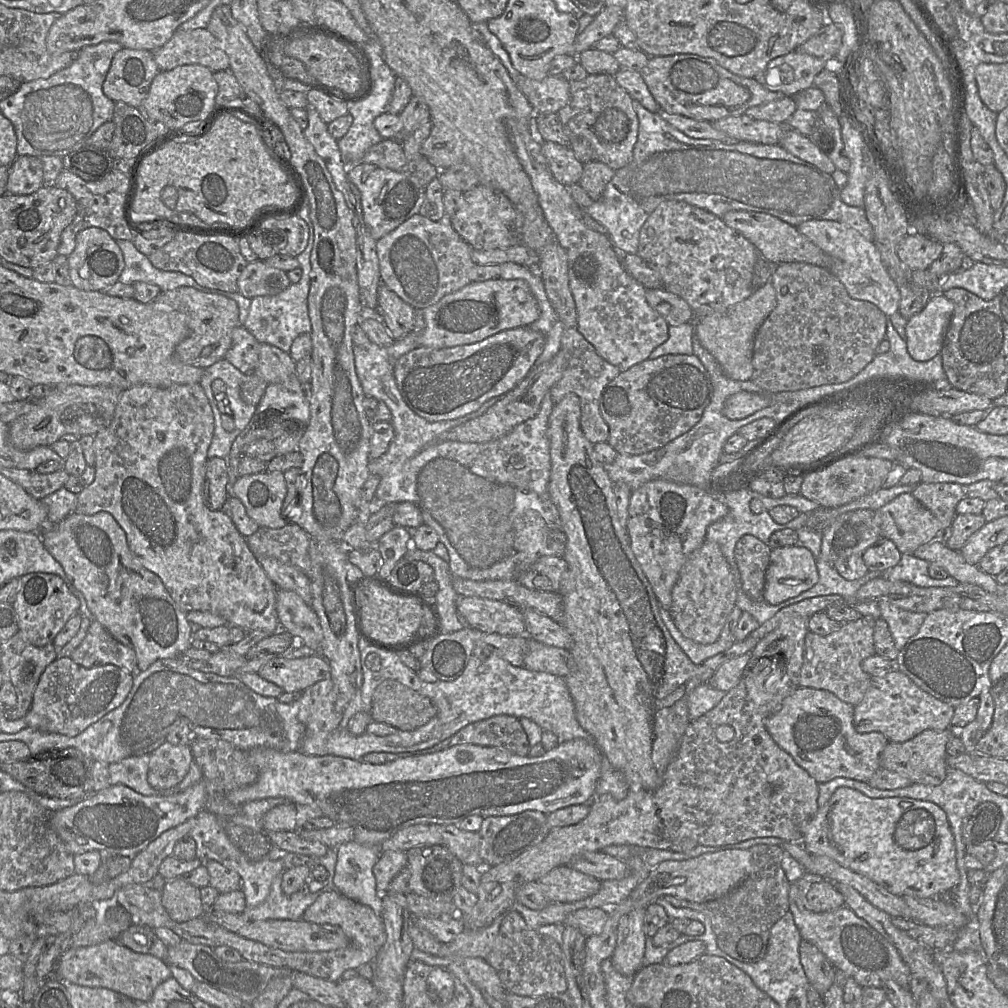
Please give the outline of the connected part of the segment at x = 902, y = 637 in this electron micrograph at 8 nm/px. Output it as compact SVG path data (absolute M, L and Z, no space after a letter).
M887 597L878 599L881 618L889 627L895 646L901 650L908 640L917 634L927 614L902 610L893 605Z

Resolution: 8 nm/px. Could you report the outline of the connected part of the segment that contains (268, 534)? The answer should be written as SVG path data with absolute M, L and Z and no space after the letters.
M288 523L279 529L260 527L246 542L257 560L276 558L308 575L310 536L298 524Z

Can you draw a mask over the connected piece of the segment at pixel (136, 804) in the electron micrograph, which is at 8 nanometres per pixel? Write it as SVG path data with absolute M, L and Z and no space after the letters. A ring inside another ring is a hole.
M203 780L171 796L145 796L123 785L110 785L74 806L55 811L51 827L73 855L98 851L133 858L165 831L194 818L206 804Z

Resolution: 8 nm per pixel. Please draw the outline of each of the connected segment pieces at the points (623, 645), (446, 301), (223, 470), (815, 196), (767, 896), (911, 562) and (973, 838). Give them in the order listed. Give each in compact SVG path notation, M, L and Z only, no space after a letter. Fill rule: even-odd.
M567 394L554 404L547 436L551 458L548 496L557 509L566 535L562 558L567 563L567 570L558 591L563 599L559 624L572 638L569 652L574 658L575 669L565 677L565 682L575 706L576 719L593 737L603 758L624 774L629 790L654 791L661 786L666 768L691 722L689 694L707 682L701 683L699 665L689 660L661 619L658 599L632 552L627 526L619 518L613 482L604 464L596 458L593 444L581 430L580 403L575 394Z
M495 278L470 282L422 310L422 315L425 327L420 335L420 347L450 348L473 344L504 330L530 326L539 318L540 309L525 280Z
M226 458L207 460L203 486L204 501L211 510L221 510L229 497L229 477Z
M633 100L633 108L638 117L638 138L632 160L615 171L601 198L584 209L587 215L606 229L609 239L620 254L637 254L641 227L649 215L665 201L683 201L719 218L733 210L763 212L794 227L809 220L833 220L844 223L866 239L873 240L873 228L864 208L849 206L843 202L840 189L830 174L794 156L779 144L725 144L714 139L695 139L670 125L658 113L650 112L636 100Z
M760 844L749 850L752 854L751 873L726 895L703 903L663 897L676 908L692 909L706 915L711 920L719 948L736 960L754 964L767 953L771 928L789 911L790 882L781 866L784 852L781 846Z
M902 554L899 563L883 576L890 581L904 581L923 588L953 587L959 584L950 575L944 579L933 579L929 575L929 564L913 554Z
M993 802L979 804L964 822L962 839L966 847L993 840L1002 820L999 807Z

